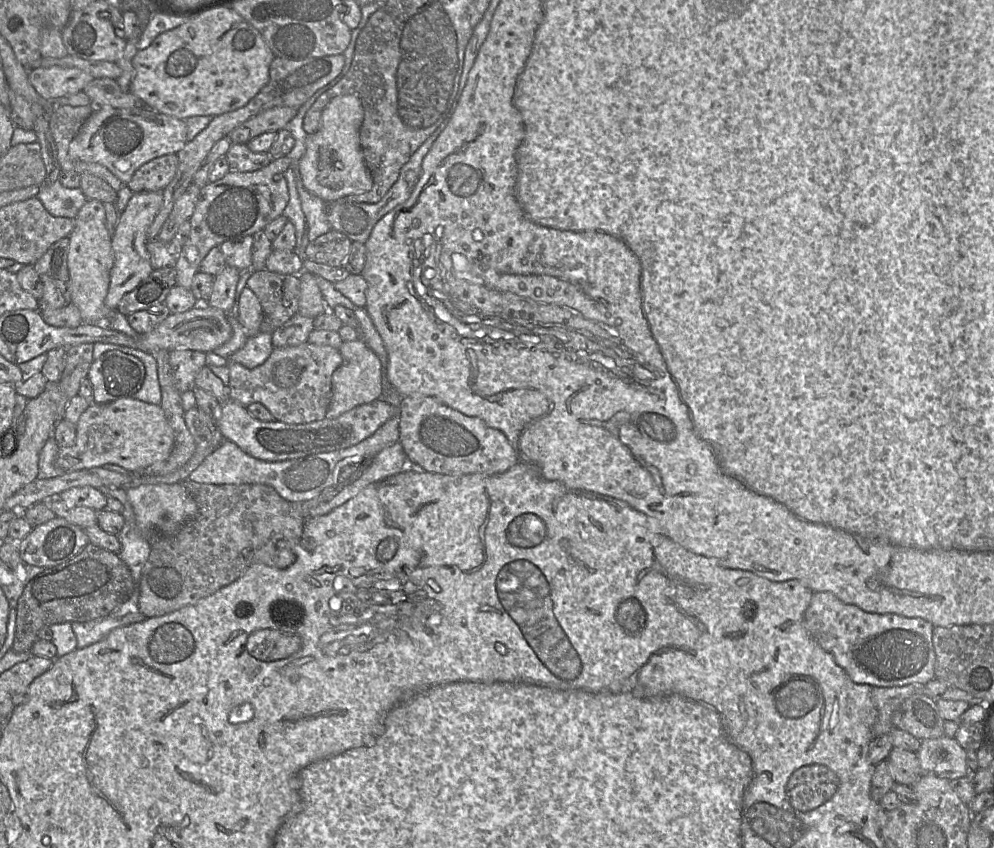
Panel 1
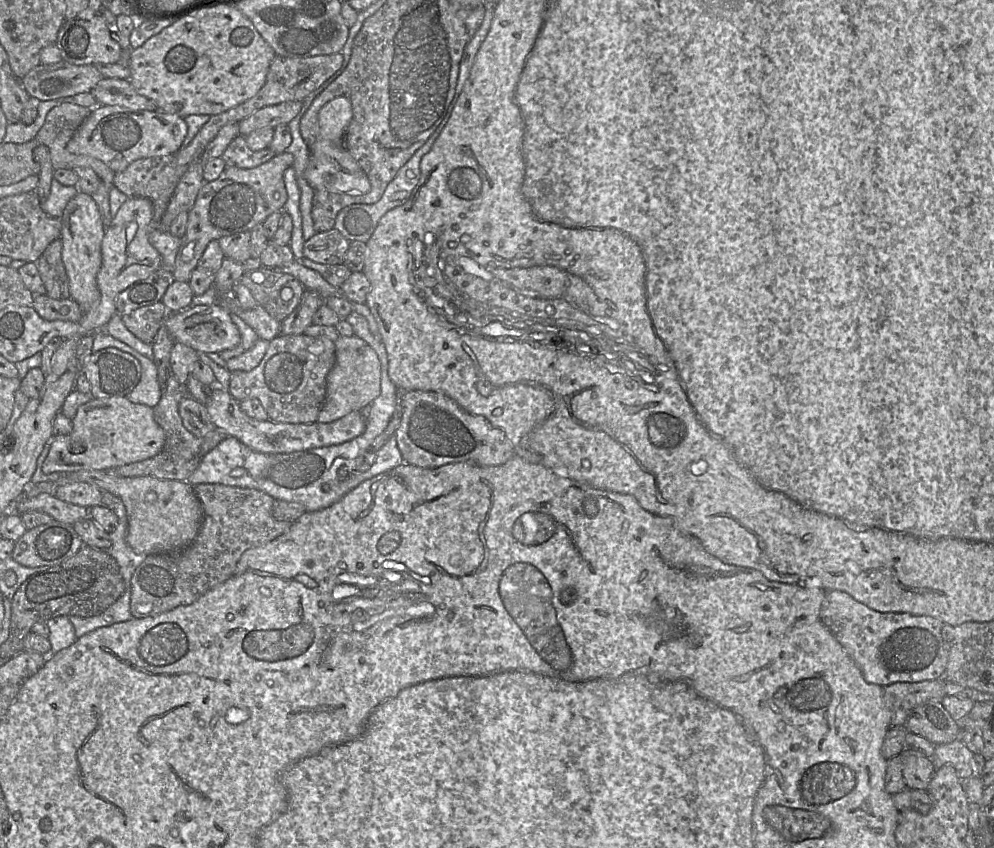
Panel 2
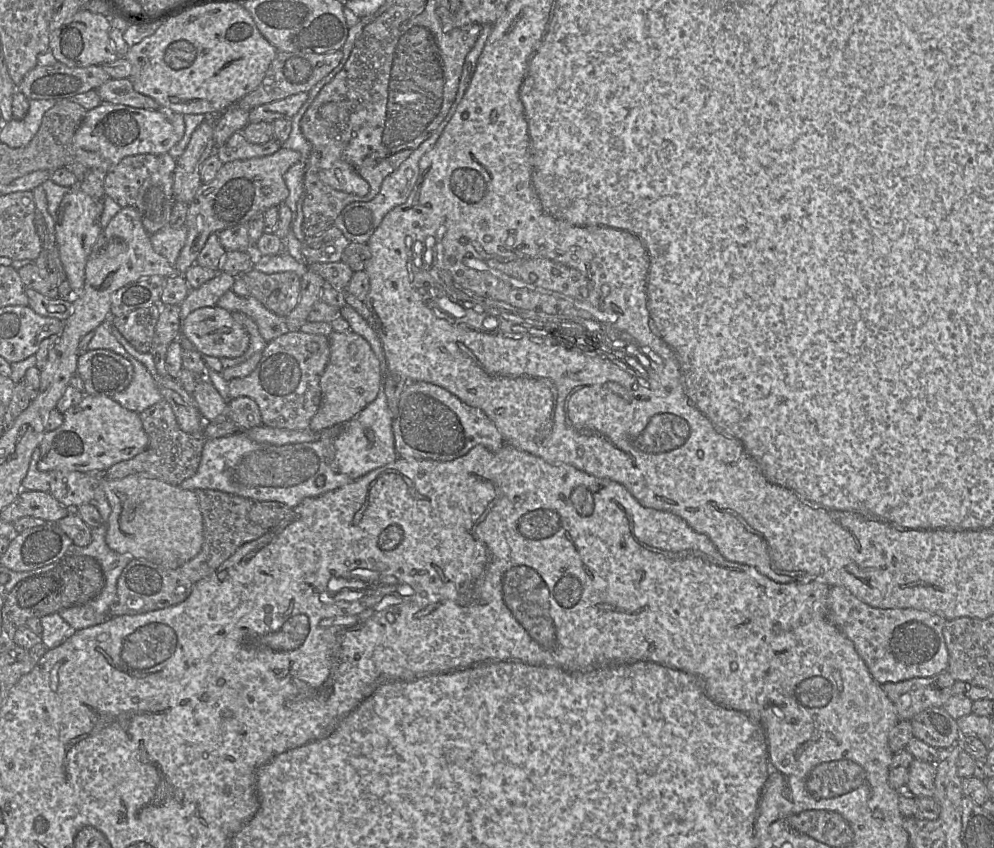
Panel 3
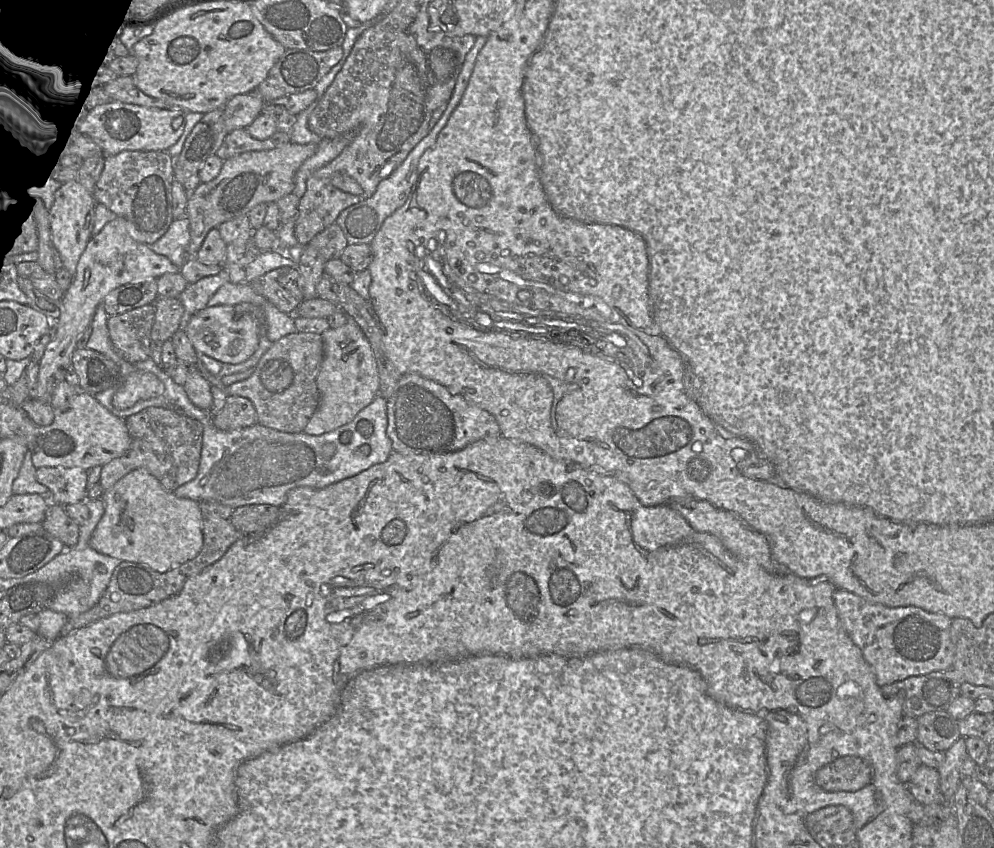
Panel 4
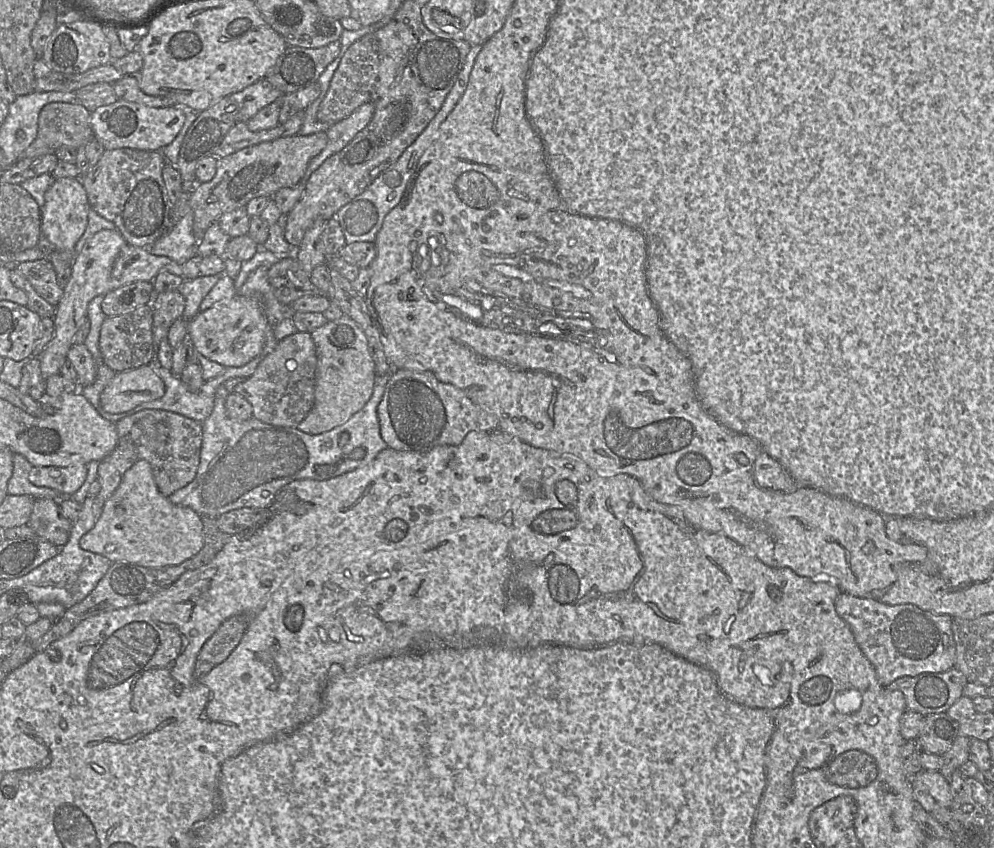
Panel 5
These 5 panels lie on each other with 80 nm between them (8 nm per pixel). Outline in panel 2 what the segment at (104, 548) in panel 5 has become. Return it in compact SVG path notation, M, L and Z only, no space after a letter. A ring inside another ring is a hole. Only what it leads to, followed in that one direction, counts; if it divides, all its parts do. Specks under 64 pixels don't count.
M79 470L66 473L65 476L62 476L55 482L29 484L25 489L23 496L33 497L42 493L54 494L55 488L60 484L72 482L89 483L99 488L102 493L103 491L108 491L122 500L126 508L128 520L126 541L136 552L144 553L146 555L177 552L185 549L195 540L203 521L203 512L201 502L196 496L192 485L188 484L186 481L164 480L153 476L114 476L108 472L113 471Z

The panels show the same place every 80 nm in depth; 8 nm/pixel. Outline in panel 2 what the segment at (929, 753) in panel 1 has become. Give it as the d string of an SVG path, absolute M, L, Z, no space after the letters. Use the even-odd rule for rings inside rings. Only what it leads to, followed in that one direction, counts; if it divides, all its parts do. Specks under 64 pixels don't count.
M959 739L951 743L935 746L935 751L931 759L935 770L944 765L951 765L956 770L960 779L972 776L971 760L974 758L966 745Z

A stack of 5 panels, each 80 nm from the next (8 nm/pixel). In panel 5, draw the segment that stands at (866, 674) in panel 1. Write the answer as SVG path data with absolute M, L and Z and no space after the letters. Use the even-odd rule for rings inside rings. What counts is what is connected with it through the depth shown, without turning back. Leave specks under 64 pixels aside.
M841 592L835 601L838 615L849 625L864 656L871 663L876 679L886 687L903 676L917 676L921 673L941 673L955 664L955 642L952 632L952 617L923 610L913 604L889 605L874 599L857 597Z

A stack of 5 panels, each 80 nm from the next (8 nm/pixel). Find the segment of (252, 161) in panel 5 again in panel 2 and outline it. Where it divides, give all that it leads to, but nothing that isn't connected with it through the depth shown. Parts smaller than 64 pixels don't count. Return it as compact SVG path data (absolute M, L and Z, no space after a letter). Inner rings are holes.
M286 151L254 168L243 169L226 165L217 179L205 181L188 212L186 233L178 249L172 272L175 280L189 282L192 271L197 267L210 241L251 231L257 224L263 224L271 214L283 212L288 197L284 172L293 166L293 162L294 156Z

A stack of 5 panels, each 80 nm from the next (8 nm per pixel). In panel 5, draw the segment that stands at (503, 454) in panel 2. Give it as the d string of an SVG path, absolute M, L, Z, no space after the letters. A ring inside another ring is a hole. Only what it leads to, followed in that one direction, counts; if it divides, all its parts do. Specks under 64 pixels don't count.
M392 369L377 407L377 415L382 439L388 448L397 451L429 451L439 446L455 446L470 432L490 432L498 429L496 416L472 402L461 389L440 381L429 371Z

